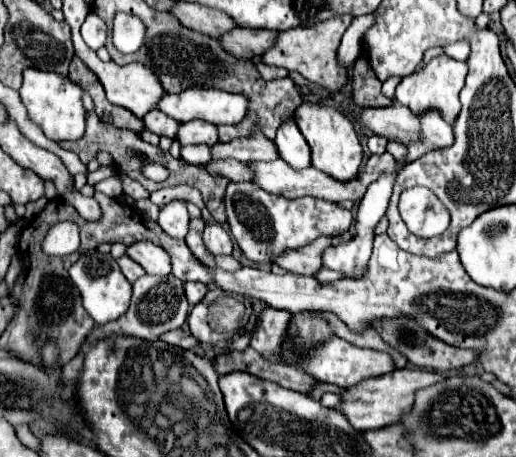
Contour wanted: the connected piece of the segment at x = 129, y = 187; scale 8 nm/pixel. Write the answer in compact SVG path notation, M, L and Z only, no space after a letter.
M114 164L111 165L111 168L121 179L124 194L131 196L134 200L149 198L149 192L137 181L123 175Z

